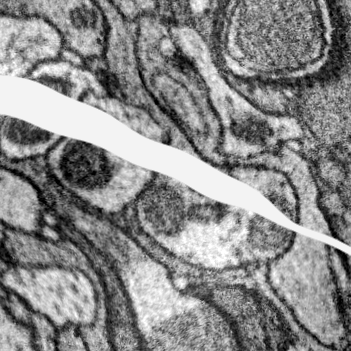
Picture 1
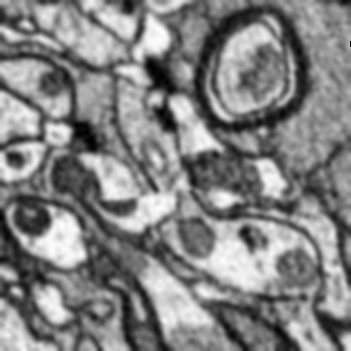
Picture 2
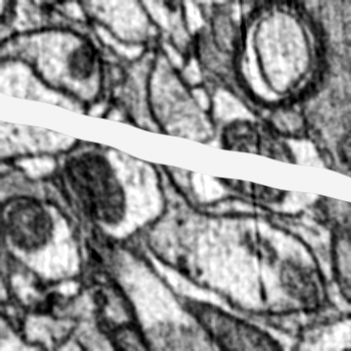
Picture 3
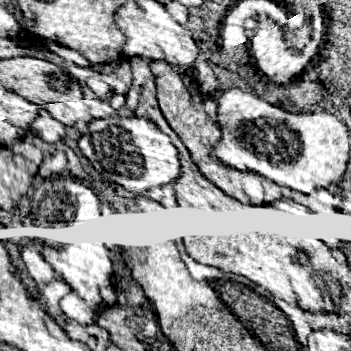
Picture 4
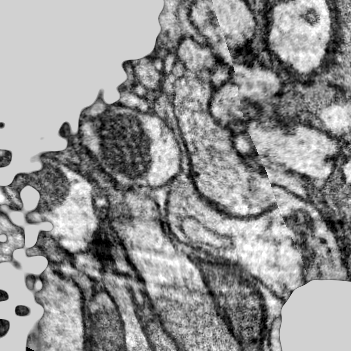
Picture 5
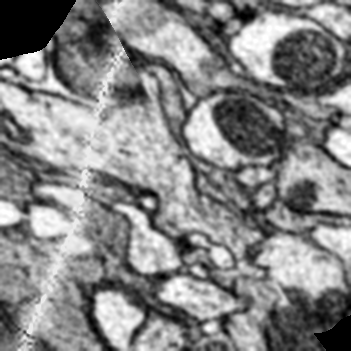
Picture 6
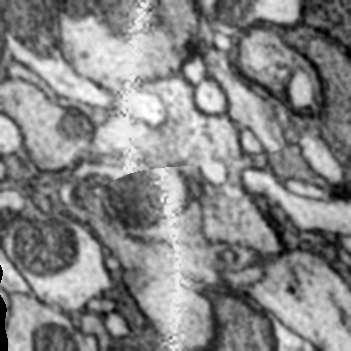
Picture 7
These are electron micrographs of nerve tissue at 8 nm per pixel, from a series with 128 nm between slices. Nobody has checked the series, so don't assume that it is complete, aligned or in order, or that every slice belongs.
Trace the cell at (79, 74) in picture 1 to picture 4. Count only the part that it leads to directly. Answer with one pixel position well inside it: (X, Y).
(48, 128)

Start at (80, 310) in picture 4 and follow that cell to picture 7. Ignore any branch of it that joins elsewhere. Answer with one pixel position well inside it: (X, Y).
(117, 324)

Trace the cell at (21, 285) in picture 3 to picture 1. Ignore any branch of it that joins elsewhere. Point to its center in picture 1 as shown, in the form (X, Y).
(69, 297)

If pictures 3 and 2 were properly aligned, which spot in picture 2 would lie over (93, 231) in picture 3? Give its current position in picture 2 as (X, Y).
(100, 226)

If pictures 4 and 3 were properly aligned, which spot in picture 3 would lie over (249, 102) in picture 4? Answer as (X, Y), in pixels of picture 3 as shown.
(245, 118)

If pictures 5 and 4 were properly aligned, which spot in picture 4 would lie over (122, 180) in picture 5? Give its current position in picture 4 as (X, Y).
(120, 185)

